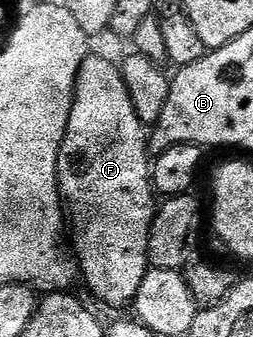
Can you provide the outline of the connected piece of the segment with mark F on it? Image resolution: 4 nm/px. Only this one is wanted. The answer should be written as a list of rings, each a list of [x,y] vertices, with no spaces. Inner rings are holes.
[[[87,56],[77,75],[73,111],[59,152],[59,192],[63,194],[66,212],[70,220],[71,217],[75,220],[75,229],[79,232],[77,265],[82,280],[84,277],[88,287],[107,305],[130,306],[149,268],[151,225],[155,222],[157,208],[157,194],[151,183],[152,164],[149,133],[141,119],[137,119],[122,68],[103,57]]]

